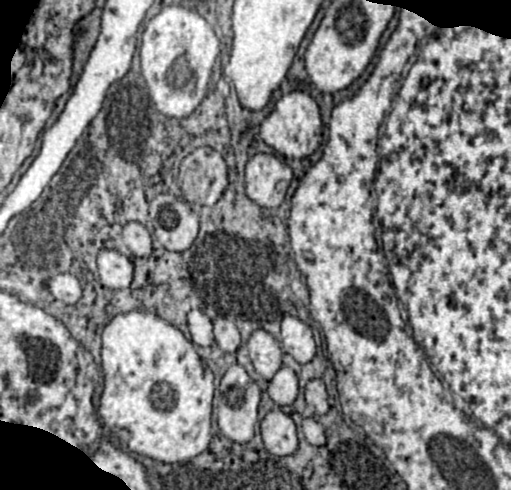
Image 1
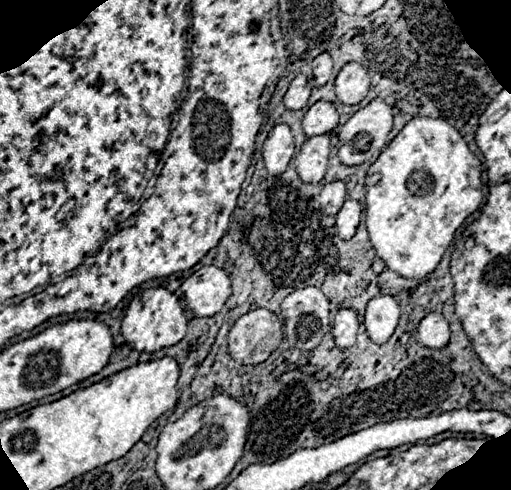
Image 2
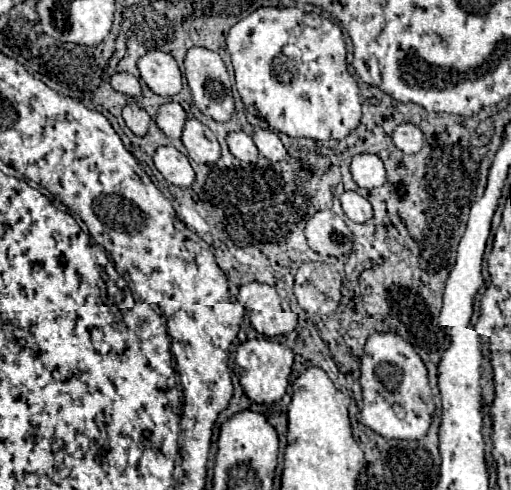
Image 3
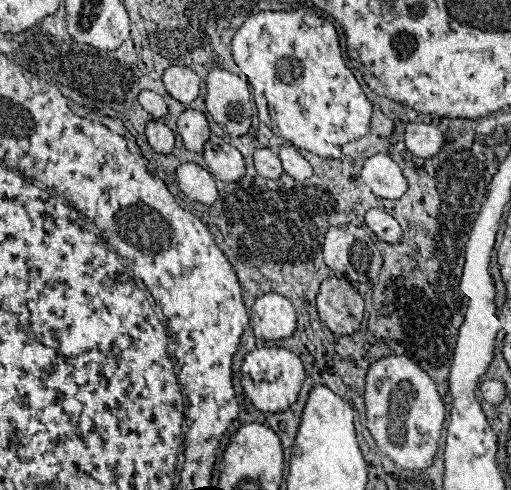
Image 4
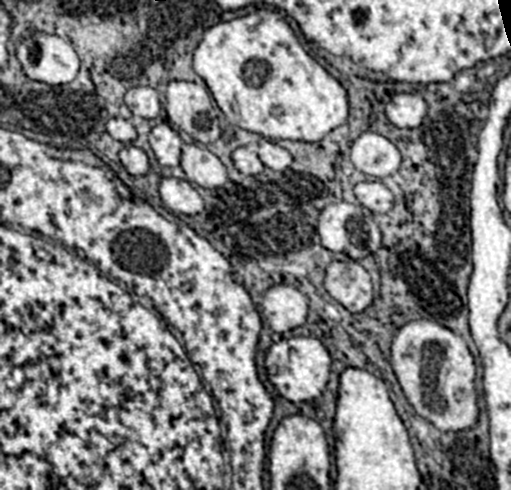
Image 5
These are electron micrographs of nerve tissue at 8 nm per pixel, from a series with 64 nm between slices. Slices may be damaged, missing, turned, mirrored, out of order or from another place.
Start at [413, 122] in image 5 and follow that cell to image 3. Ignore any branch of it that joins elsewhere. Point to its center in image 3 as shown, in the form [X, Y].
[410, 139]

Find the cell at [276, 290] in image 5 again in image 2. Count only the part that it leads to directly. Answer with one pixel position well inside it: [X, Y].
[206, 292]

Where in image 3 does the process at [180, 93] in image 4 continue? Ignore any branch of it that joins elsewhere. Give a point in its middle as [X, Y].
[159, 70]

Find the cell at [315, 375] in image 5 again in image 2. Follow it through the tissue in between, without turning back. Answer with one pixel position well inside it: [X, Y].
[154, 321]

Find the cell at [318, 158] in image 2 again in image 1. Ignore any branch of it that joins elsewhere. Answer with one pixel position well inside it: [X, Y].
[265, 354]

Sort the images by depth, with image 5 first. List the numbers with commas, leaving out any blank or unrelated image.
5, 4, 2, 1, 3

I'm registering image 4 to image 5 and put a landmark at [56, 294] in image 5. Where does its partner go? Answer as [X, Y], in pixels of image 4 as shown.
[55, 252]

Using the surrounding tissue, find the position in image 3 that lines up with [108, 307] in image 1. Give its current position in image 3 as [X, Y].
[366, 137]

